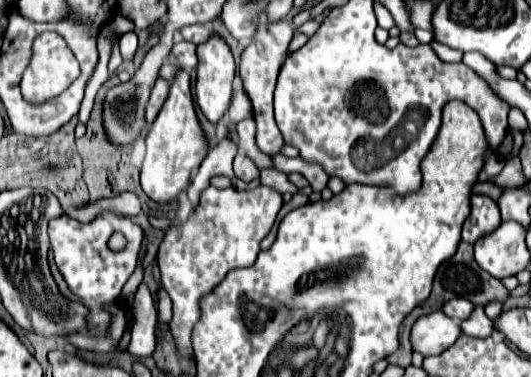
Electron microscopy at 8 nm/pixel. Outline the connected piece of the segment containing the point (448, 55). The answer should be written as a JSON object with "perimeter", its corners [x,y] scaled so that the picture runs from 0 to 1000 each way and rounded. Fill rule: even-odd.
{"perimeter":[[[814,106],[810,114],[812,125],[823,143],[823,149],[836,164],[846,167],[863,167],[868,164],[872,151],[872,138],[864,133],[855,133],[846,127],[844,122],[838,122],[821,106]]]}

